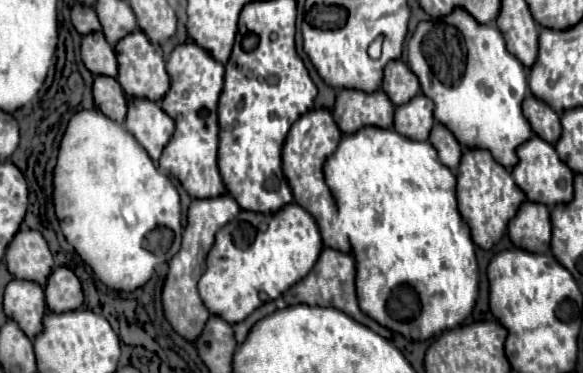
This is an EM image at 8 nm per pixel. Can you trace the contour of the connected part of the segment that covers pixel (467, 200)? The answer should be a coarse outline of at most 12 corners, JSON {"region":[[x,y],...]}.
{"region":[[467,149],[457,199],[473,243],[491,249],[529,201],[485,149]]}

